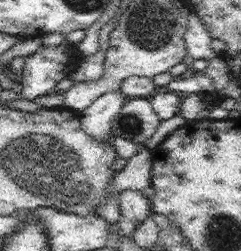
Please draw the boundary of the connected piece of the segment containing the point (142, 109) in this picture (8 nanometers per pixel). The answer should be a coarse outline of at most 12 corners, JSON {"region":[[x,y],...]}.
{"region":[[129,97],[111,135],[145,144],[160,122],[149,98]]}

